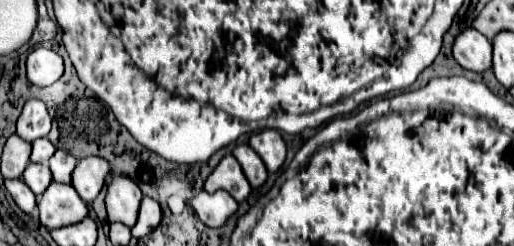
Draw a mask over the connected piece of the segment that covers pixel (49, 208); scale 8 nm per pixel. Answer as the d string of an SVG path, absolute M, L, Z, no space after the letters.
M51 182L37 202L41 224L49 230L81 222L87 216L87 204L71 184Z

